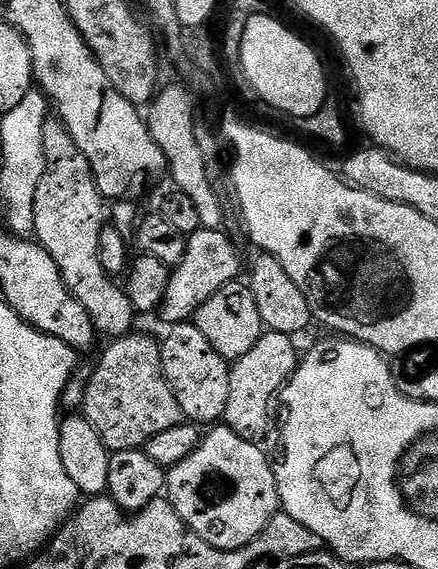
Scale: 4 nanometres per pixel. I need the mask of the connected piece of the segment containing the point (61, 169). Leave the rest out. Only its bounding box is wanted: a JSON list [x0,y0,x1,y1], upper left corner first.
[34,119,138,339]

